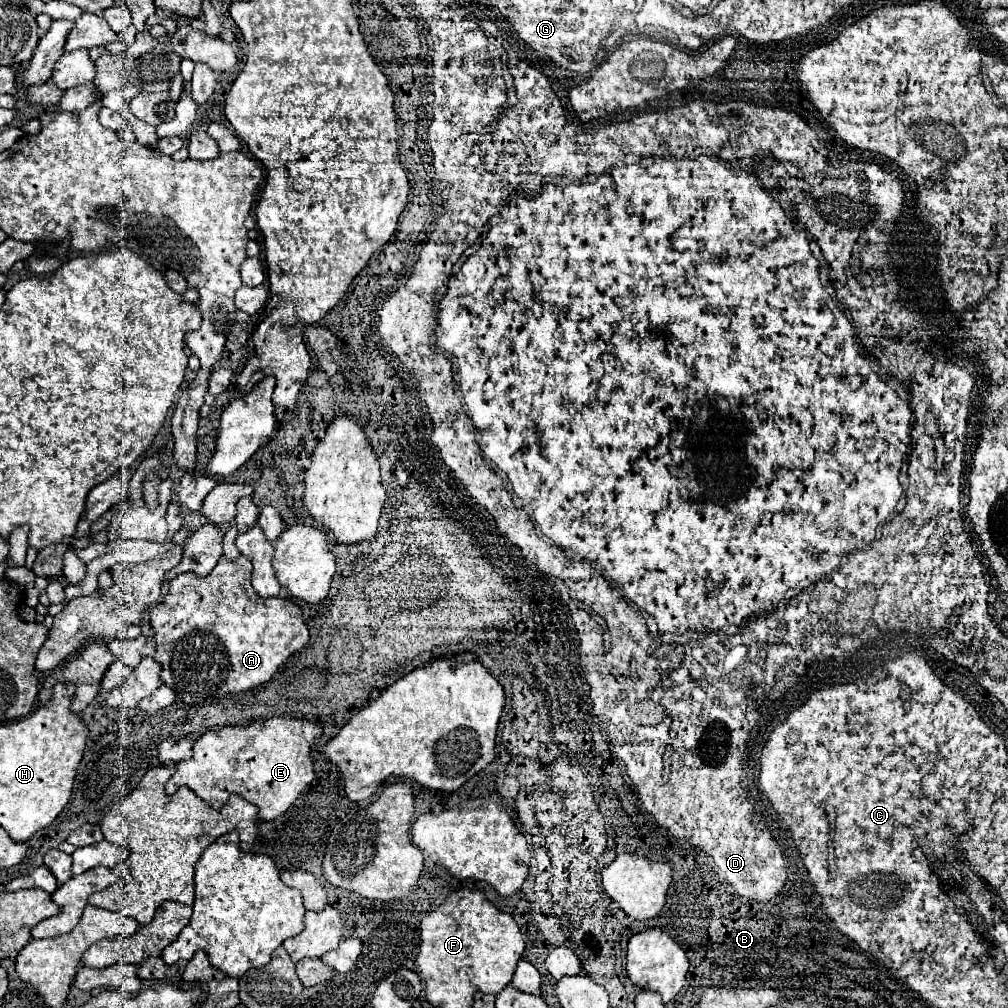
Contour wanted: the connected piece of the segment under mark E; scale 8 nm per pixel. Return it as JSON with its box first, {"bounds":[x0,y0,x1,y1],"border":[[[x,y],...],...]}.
{"bounds":[166,716,320,820],"border":[[[276,716],[246,726],[210,730],[194,742],[192,758],[176,764],[174,776],[166,784],[166,794],[174,796],[180,786],[188,786],[212,808],[222,808],[230,794],[240,794],[258,806],[258,820],[276,820],[314,780],[310,750],[320,736],[320,724],[302,724],[302,720]]]}

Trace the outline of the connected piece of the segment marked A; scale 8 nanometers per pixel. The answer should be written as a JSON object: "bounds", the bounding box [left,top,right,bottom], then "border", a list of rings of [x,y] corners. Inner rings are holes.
{"bounds":[150,556,308,704],"border":[[[222,556],[206,578],[198,578],[192,572],[178,574],[168,582],[168,592],[164,598],[150,606],[150,626],[154,628],[156,640],[154,660],[162,664],[162,682],[176,692],[174,704],[202,704],[202,700],[212,700],[218,696],[216,690],[220,696],[252,690],[268,682],[294,652],[308,644],[308,628],[302,620],[302,610],[292,600],[260,598],[250,584],[250,572],[252,564],[244,556],[238,556],[236,560]],[[212,662],[214,666],[218,662],[212,680],[216,680],[220,688],[214,688],[210,680]]]}

